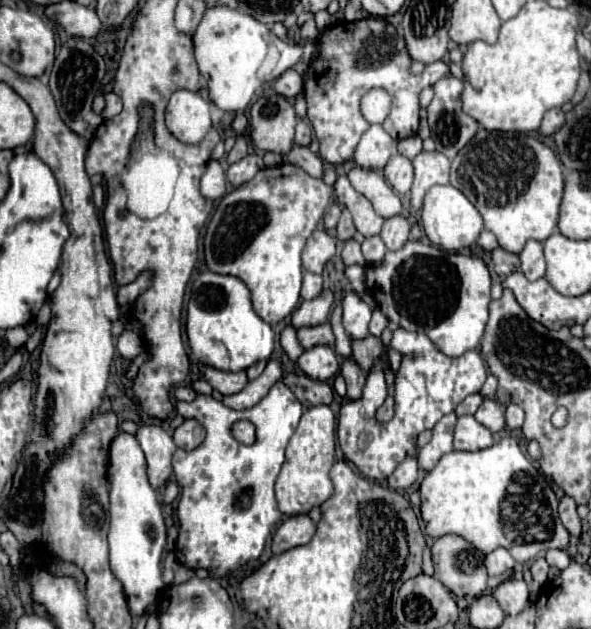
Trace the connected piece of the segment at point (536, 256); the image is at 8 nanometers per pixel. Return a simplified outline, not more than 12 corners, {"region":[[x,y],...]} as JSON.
{"region":[[529,240],[521,256],[521,272],[529,280],[545,276],[543,244]]}

